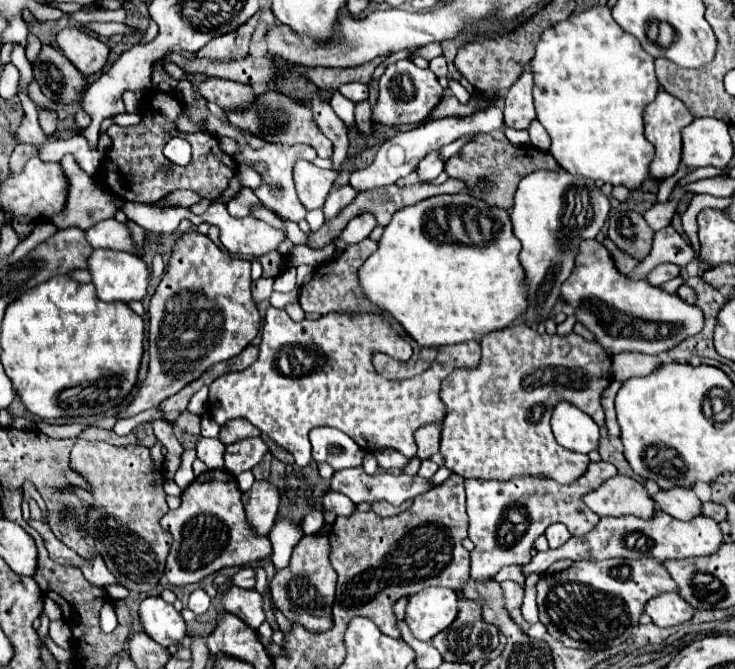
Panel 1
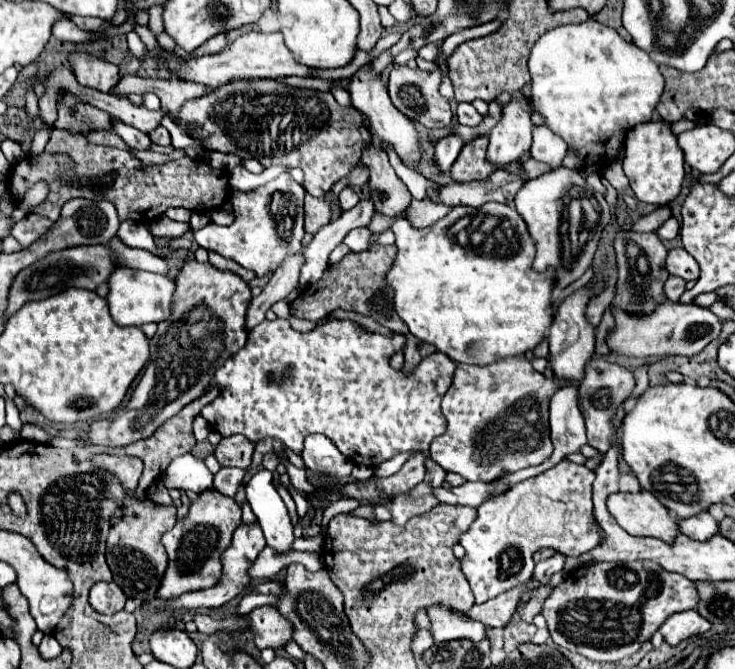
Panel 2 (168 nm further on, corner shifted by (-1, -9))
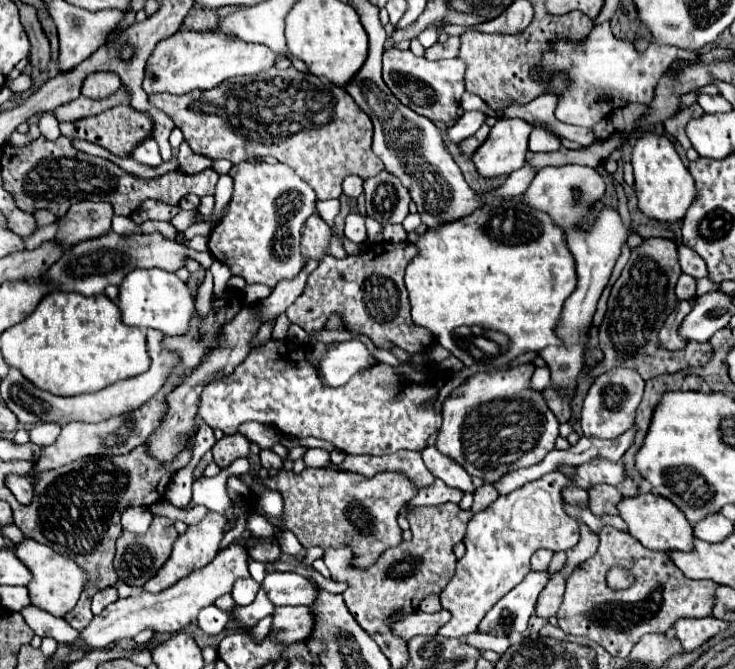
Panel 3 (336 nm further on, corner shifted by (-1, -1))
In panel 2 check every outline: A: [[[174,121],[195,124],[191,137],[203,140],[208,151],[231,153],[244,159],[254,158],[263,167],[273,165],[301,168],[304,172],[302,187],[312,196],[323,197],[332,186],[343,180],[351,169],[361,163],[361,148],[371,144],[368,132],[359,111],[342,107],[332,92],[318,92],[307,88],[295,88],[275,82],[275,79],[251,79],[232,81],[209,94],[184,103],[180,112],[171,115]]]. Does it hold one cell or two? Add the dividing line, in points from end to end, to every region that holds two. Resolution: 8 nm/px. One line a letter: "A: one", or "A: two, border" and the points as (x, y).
A: one

